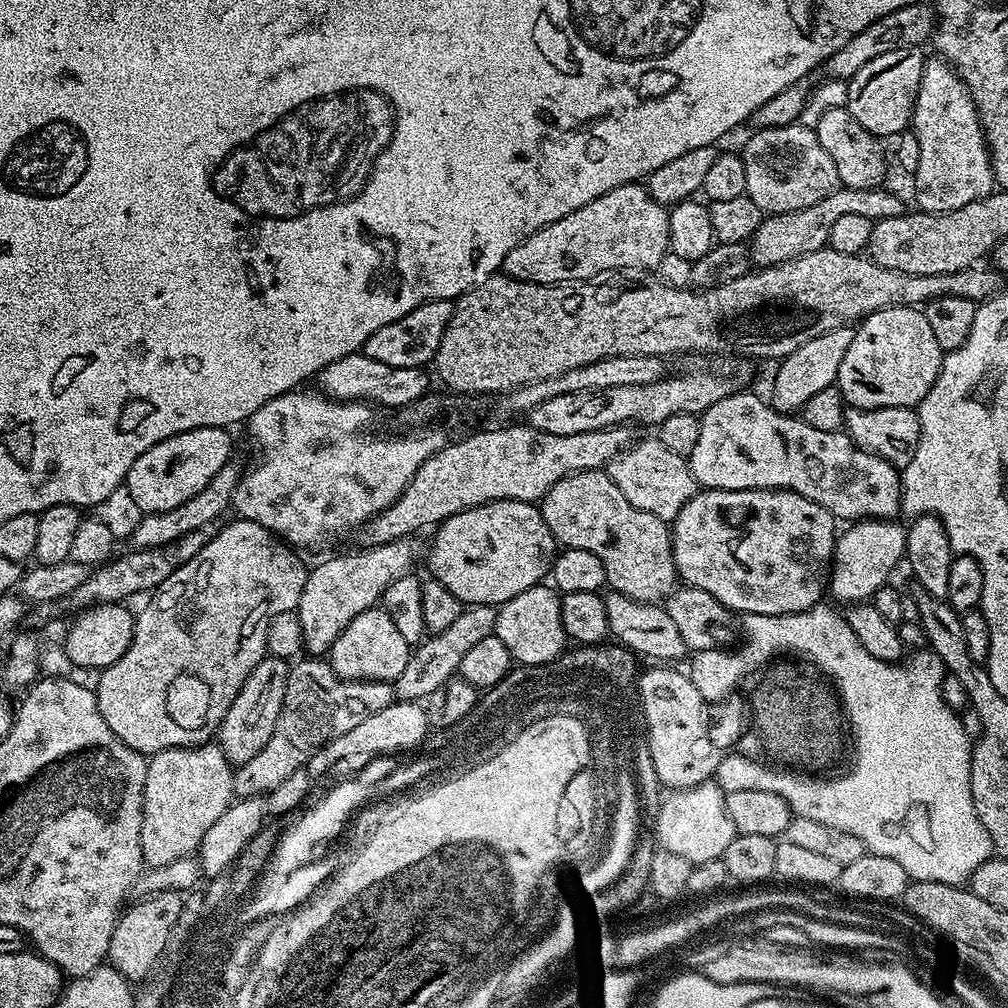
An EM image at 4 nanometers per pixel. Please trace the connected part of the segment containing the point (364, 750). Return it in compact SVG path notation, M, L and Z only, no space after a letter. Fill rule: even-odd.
M410 700L393 702L378 710L378 714L370 714L370 718L354 726L354 730L346 730L342 738L334 738L322 746L319 752L315 752L306 765L308 775L313 778L326 775L328 768L334 767L343 756L387 757L389 754L404 752L407 748L419 749L429 732L428 713L423 703Z

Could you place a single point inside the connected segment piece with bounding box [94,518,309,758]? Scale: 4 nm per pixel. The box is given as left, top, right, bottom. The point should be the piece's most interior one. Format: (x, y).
(203, 631)

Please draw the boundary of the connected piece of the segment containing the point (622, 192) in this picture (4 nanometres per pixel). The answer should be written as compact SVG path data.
M643 183L623 184L602 194L602 198L594 198L594 202L574 210L574 214L566 214L566 218L558 218L558 222L550 222L550 226L530 234L530 238L506 254L503 271L515 280L529 280L535 284L562 284L588 282L603 277L600 276L603 272L616 272L619 268L659 269L664 256L670 252L668 214L669 209L654 202Z

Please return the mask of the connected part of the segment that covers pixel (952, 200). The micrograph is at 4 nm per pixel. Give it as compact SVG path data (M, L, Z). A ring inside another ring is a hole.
M943 58L929 59L922 70L922 82L918 90L918 98L914 102L912 111L912 122L910 132L916 135L916 204L915 207L921 212L945 212L946 210L958 210L962 206L967 206L969 202L978 202L978 198L986 198L994 191L994 181L992 179L992 157L988 154L988 142L984 138L984 128L980 125L980 115L976 113L976 103L968 92L960 76L953 70L952 65Z

